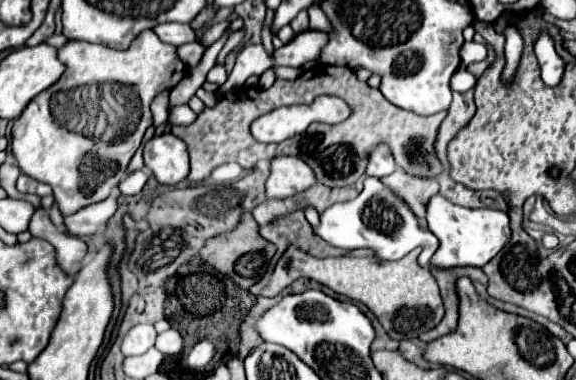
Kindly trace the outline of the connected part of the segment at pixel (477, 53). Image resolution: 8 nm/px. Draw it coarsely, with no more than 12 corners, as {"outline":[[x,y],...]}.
{"outline":[[464,43],[460,55],[463,65],[487,57],[484,44]]}

